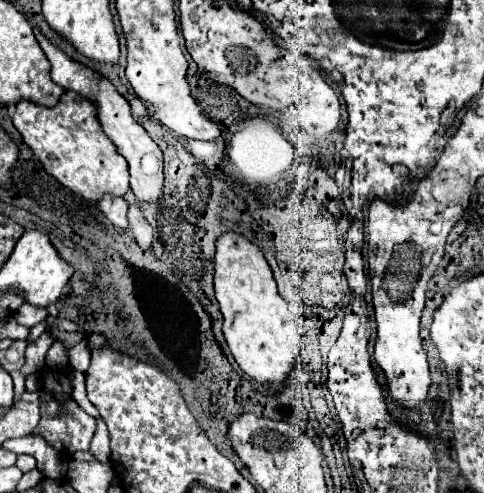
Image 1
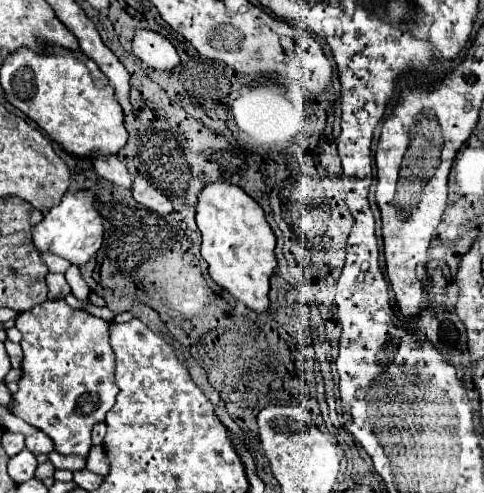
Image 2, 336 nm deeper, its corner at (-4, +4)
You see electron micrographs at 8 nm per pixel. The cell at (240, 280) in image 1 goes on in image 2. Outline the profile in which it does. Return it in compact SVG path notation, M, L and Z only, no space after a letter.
M214 182L198 196L196 222L202 234L202 258L208 262L210 278L248 310L262 314L270 308L270 278L278 266L274 256L276 236L266 222L264 210L242 188Z

